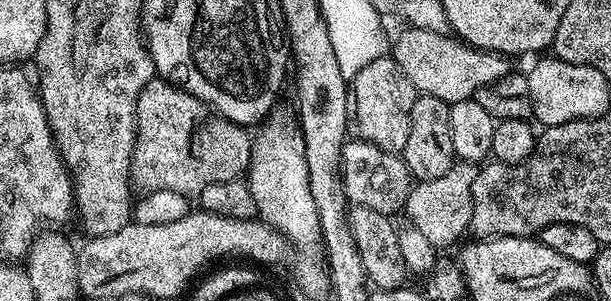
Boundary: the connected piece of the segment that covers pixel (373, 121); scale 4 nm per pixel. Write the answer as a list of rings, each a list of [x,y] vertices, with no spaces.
[[[385,57],[370,61],[366,69],[350,80],[350,123],[355,138],[378,145],[390,153],[400,155],[410,137],[410,119],[418,98],[416,86],[398,69],[395,59]]]

